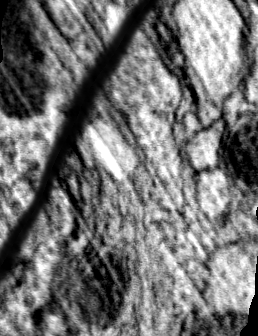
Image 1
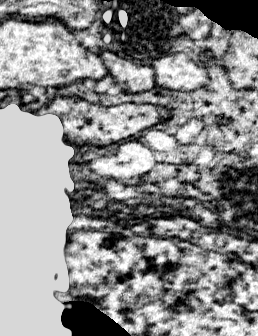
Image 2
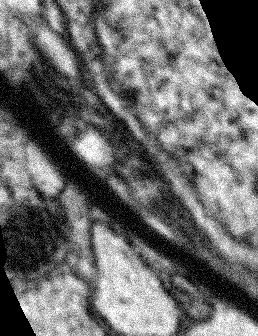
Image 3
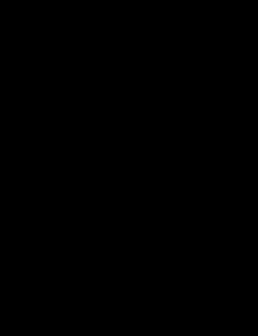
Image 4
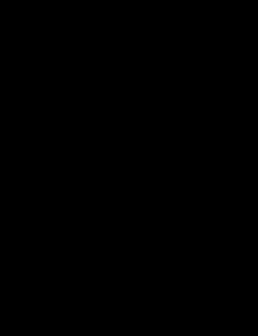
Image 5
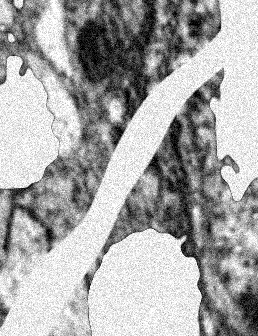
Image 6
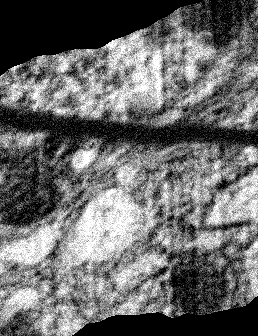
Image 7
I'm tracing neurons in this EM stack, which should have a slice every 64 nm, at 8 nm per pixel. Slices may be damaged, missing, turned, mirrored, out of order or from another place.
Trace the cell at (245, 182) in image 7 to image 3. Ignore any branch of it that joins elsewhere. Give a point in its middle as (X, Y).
(132, 294)

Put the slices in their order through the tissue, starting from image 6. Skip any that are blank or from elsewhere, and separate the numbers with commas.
6, 7, 3, 2, 1

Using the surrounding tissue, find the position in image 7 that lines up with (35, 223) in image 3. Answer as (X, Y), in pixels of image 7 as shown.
(185, 277)

